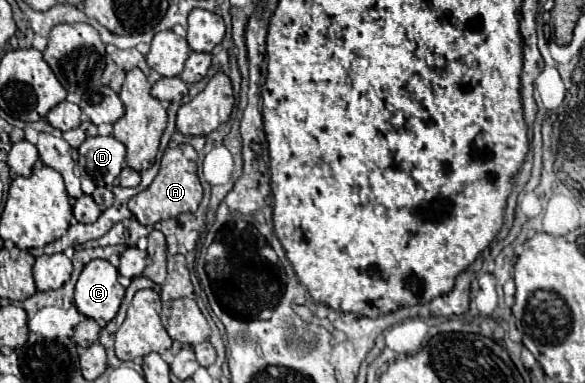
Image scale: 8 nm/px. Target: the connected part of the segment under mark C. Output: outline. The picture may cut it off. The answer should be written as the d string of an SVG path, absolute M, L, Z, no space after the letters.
M91 259L75 285L77 309L95 321L111 321L121 305L125 289L117 281L117 269L105 259Z

